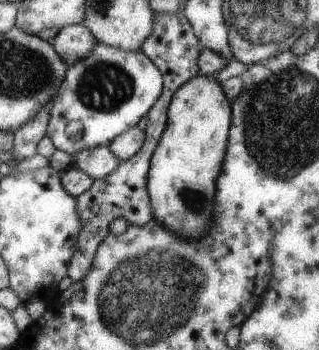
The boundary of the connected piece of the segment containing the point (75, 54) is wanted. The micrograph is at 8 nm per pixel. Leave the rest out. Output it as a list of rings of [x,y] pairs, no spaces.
[[[78,23],[61,28],[50,43],[62,62],[70,66],[84,58],[97,41],[82,23]]]

